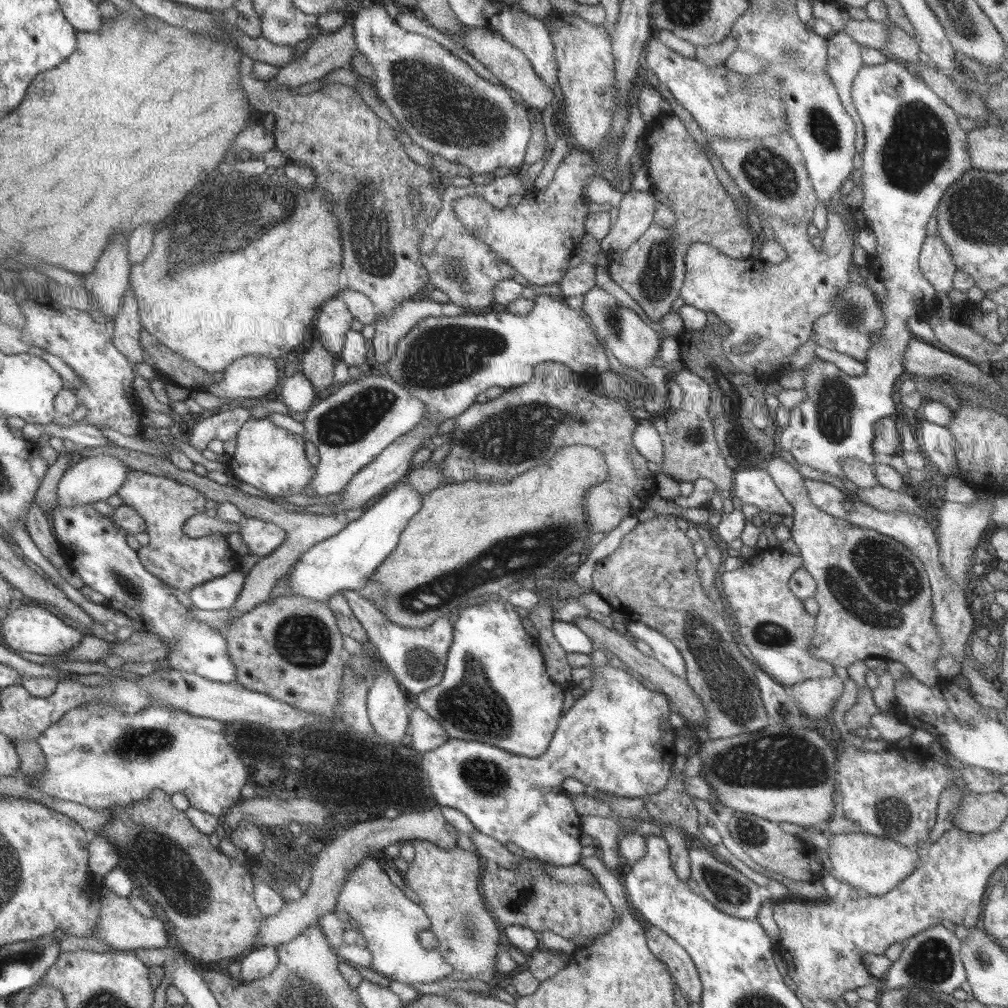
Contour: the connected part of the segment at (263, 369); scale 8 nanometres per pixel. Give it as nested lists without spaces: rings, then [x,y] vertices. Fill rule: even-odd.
[[[248,355],[228,365],[224,378],[212,385],[208,392],[220,398],[260,399],[278,384],[278,368],[274,360]]]

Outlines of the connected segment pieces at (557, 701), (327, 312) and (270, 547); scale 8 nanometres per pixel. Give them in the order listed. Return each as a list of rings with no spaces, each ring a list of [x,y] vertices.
[[[502,599],[484,601],[460,610],[454,622],[454,638],[442,681],[433,688],[414,696],[416,704],[433,716],[446,729],[450,738],[470,742],[484,742],[501,750],[527,758],[540,758],[550,746],[558,721],[566,689],[556,688],[548,676],[544,656],[536,638],[522,626],[516,607]]]
[[[341,298],[331,299],[323,304],[319,317],[316,318],[316,326],[320,334],[320,340],[332,353],[339,353],[343,349],[345,334],[352,328],[354,322],[352,313]]]
[[[247,517],[239,526],[242,540],[251,554],[268,556],[278,548],[285,547],[287,532],[283,527],[268,521]]]

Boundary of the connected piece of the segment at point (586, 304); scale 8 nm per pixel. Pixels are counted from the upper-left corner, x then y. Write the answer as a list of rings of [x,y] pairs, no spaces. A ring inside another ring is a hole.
[[[597,285],[588,290],[588,292],[584,294],[581,309],[582,312],[592,320],[596,338],[609,351],[614,363],[620,362],[632,370],[640,371],[640,368],[650,368],[650,366],[652,366],[652,360],[659,356],[662,336],[654,331],[651,325],[644,322],[633,309],[623,306],[616,297],[606,290],[602,290],[602,288],[599,288]]]

